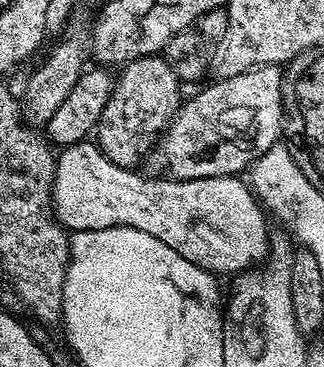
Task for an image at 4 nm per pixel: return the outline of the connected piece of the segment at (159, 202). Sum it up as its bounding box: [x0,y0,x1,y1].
[50,140,269,276]

